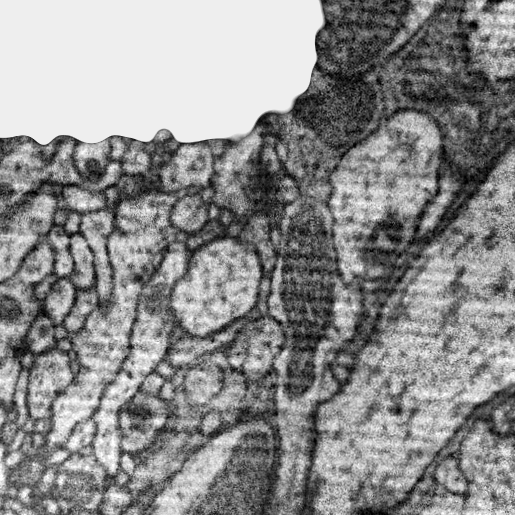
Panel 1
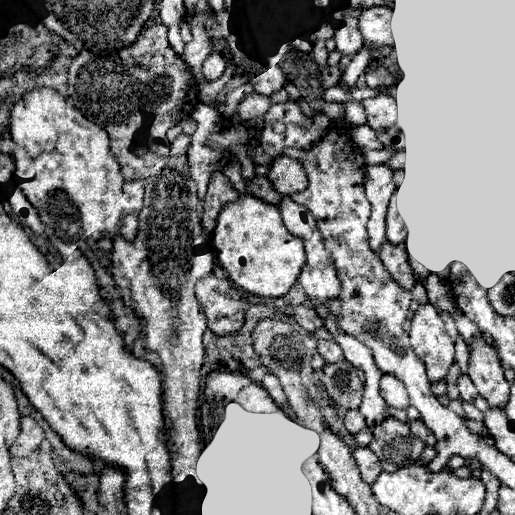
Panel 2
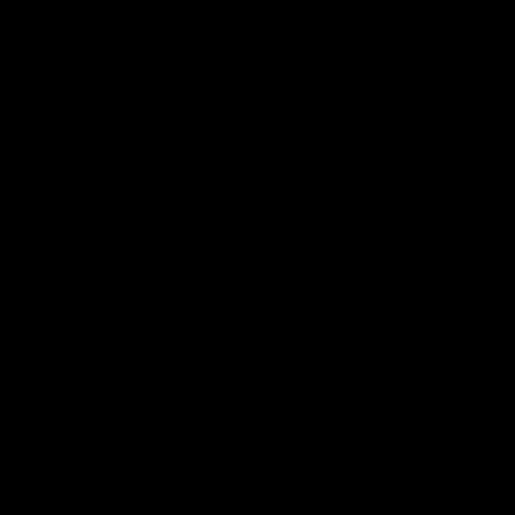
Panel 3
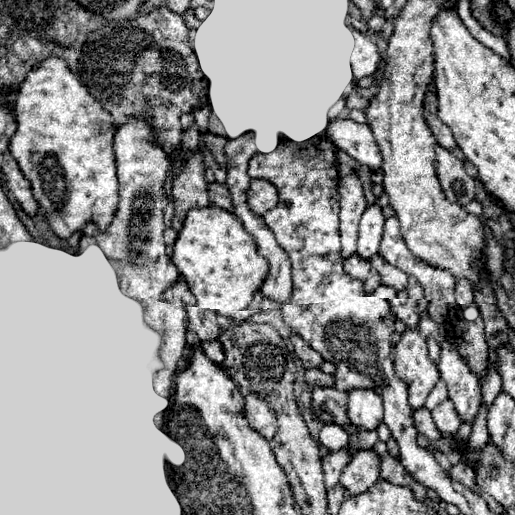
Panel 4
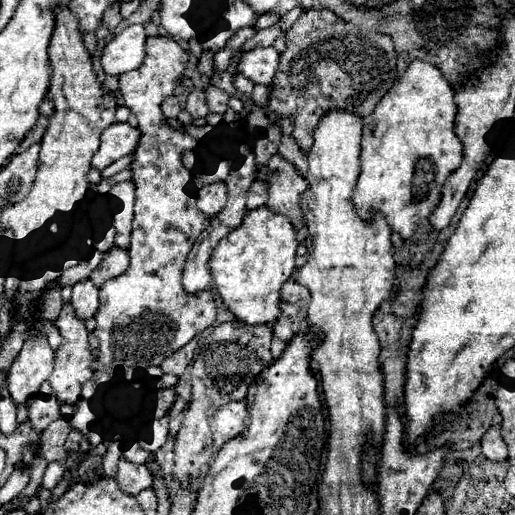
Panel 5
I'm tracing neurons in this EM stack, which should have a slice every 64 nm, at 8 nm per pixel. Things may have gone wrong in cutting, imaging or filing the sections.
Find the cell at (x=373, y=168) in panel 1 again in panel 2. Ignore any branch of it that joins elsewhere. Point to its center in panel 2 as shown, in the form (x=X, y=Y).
(x=63, y=163)

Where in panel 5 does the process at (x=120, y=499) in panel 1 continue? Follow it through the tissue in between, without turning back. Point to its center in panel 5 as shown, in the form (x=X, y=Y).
(x=147, y=499)

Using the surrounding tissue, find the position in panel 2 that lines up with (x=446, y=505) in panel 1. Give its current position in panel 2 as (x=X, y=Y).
(x=32, y=469)

